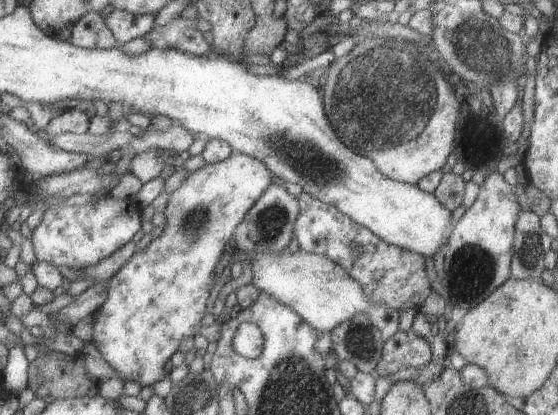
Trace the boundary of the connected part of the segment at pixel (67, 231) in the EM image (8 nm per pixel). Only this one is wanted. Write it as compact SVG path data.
M106 197L90 205L58 205L48 208L32 239L39 262L74 270L92 267L130 243L143 230L141 209L131 198Z

